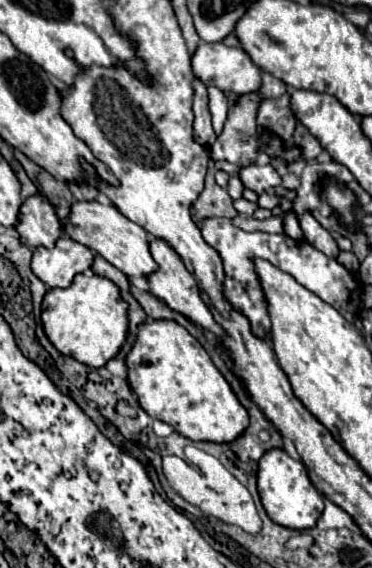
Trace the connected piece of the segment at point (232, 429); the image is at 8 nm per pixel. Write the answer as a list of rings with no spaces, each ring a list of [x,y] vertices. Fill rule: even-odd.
[[[147,321],[139,327],[139,335],[135,345],[131,347],[127,355],[127,371],[129,371],[129,385],[133,393],[139,397],[139,405],[153,417],[163,423],[169,423],[177,433],[191,441],[213,441],[213,443],[231,443],[249,427],[249,413],[239,403],[237,395],[225,381],[225,377],[219,373],[219,369],[213,365],[207,351],[201,347],[201,343],[189,335],[187,329],[183,329],[175,321]]]

